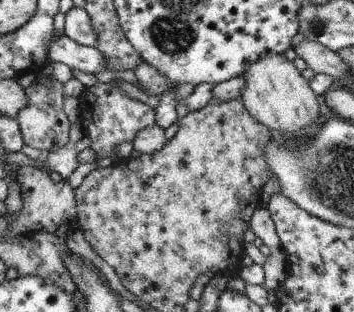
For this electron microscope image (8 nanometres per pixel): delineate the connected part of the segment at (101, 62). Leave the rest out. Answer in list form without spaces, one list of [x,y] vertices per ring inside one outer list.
[[[54,33],[49,49],[47,49],[47,57],[53,62],[61,62],[67,64],[70,69],[79,69],[83,73],[91,73],[97,75],[101,69],[107,68],[105,65],[105,57],[97,48],[84,46],[75,43],[69,39],[67,35],[57,35]]]

